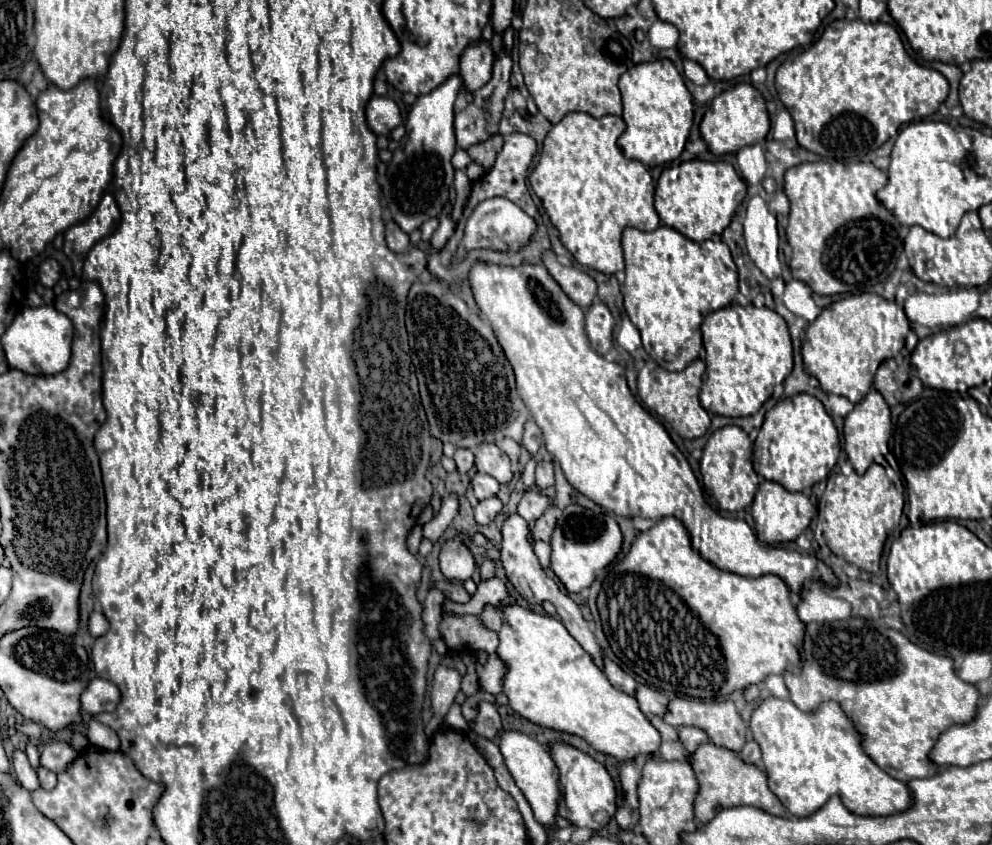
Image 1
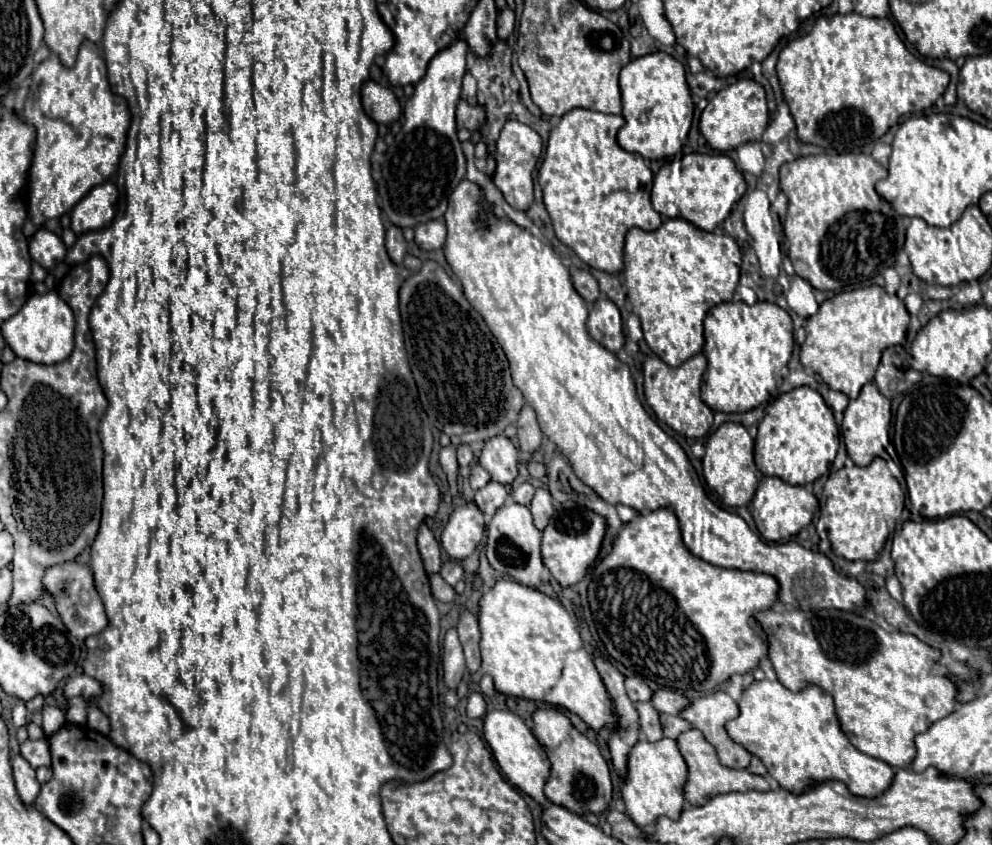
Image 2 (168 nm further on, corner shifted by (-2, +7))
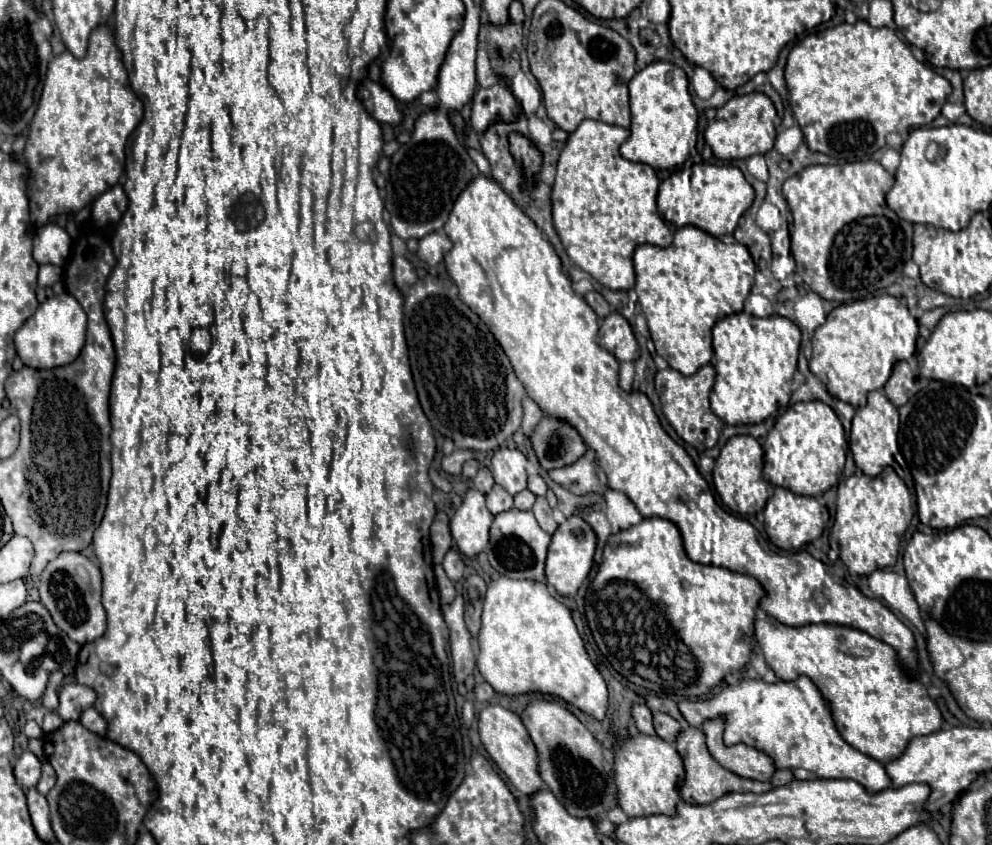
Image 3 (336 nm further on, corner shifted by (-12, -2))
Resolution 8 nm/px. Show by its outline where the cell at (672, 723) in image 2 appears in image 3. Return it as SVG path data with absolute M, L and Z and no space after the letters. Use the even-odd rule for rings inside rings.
M661 712L653 714L653 726L655 726L657 736L667 742L675 742L675 738L681 730L681 724L675 718L671 718L669 714L661 714Z

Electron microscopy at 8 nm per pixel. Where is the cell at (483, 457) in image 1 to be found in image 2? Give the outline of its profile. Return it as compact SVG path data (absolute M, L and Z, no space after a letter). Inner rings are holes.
M497 435L485 441L479 455L479 465L491 473L493 481L503 485L513 483L517 477L517 449L505 435Z

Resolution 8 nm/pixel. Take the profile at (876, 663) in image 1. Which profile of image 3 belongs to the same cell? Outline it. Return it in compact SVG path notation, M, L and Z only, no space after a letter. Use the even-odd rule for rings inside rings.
M761 618L753 626L757 646L773 672L785 682L799 674L809 676L827 700L843 740L881 764L899 758L911 738L933 734L941 728L943 716L937 704L927 696L919 680L907 676L897 662L895 650L885 642L861 630L833 624L791 628L775 618Z

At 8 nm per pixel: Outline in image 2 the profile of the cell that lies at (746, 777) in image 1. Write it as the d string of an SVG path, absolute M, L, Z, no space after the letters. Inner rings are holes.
M691 729L689 733L681 733L681 737L677 739L677 745L679 745L683 759L687 761L687 767L689 767L689 779L685 785L685 799L691 807L705 805L705 801L709 801L709 797L715 797L717 793L771 791L769 783L761 775L753 775L747 769L731 769L731 767L721 765L715 747L703 737L703 733L699 729Z

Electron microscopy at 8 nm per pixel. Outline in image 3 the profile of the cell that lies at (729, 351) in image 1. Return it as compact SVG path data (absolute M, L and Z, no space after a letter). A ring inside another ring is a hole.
M747 312L721 318L712 330L714 356L711 364L717 376L711 392L711 410L725 424L759 424L769 417L776 418L783 415L789 407L789 396L793 390L793 374L797 370L799 344L801 344L801 330L787 318L781 316L757 318Z

